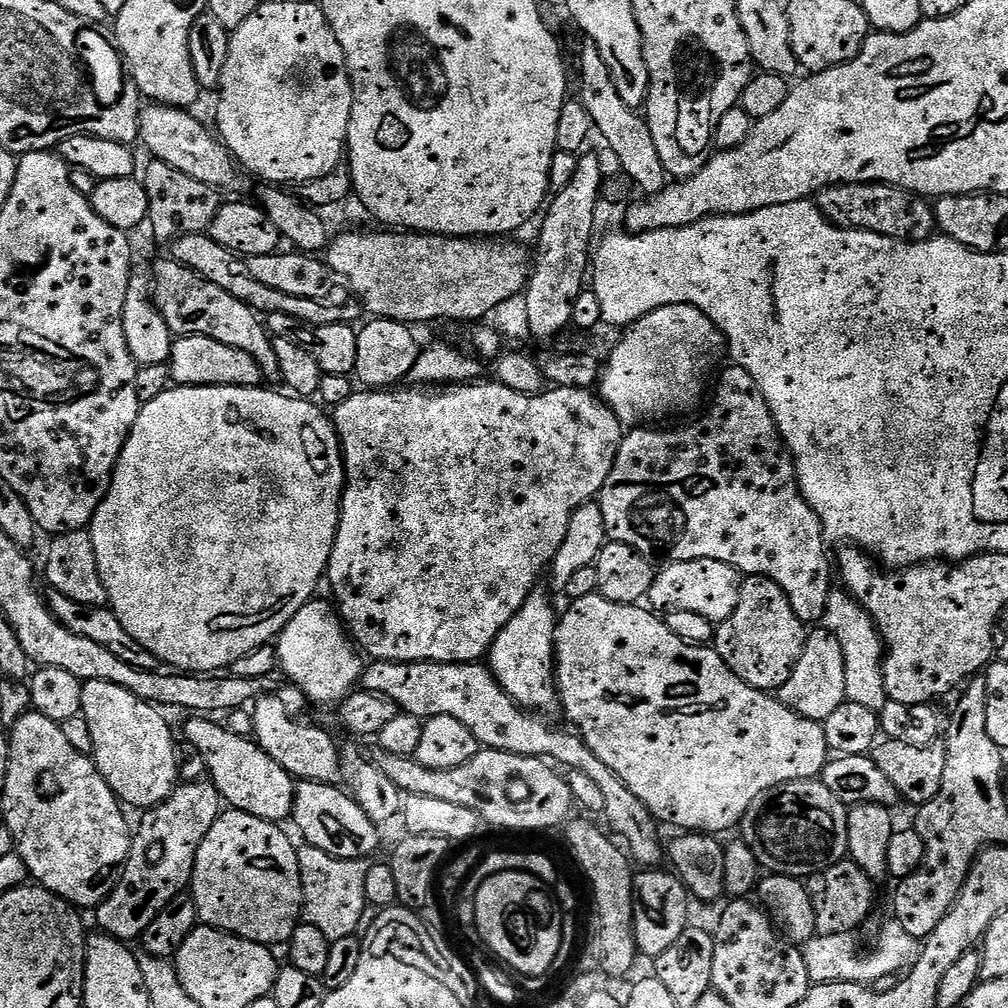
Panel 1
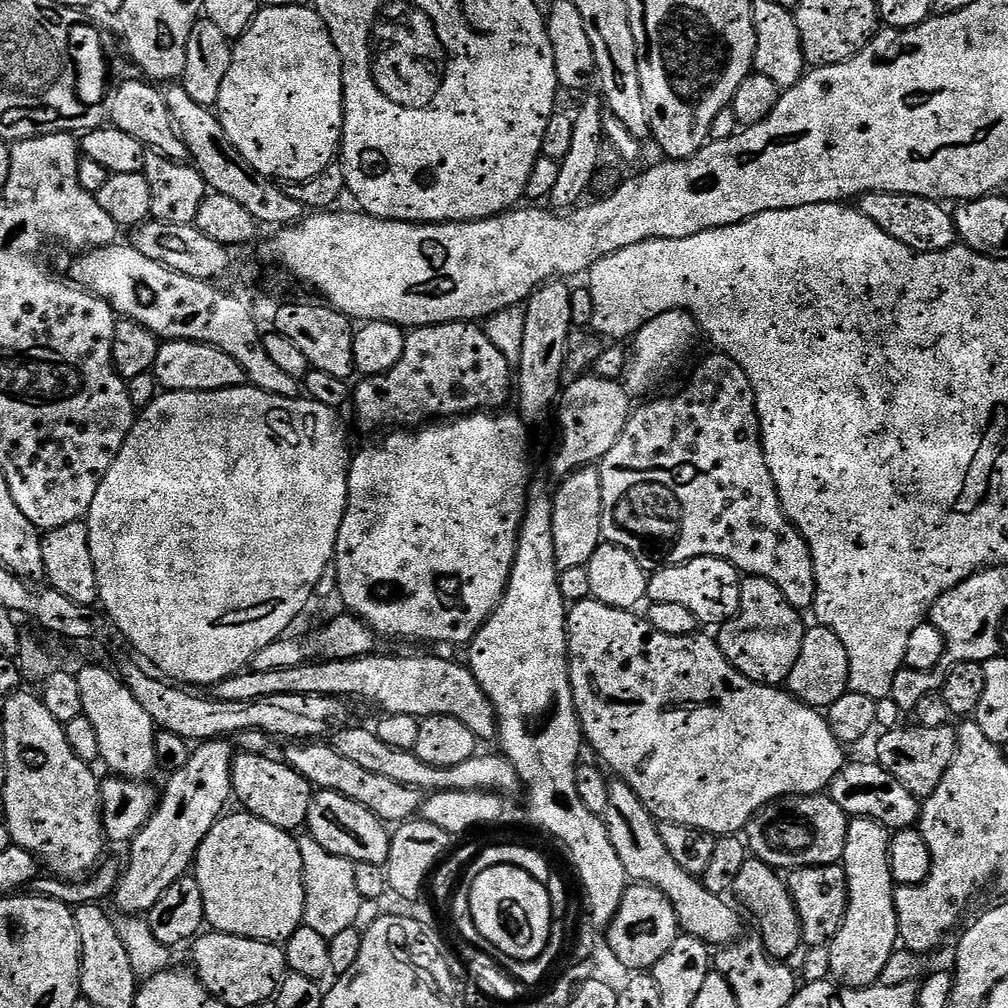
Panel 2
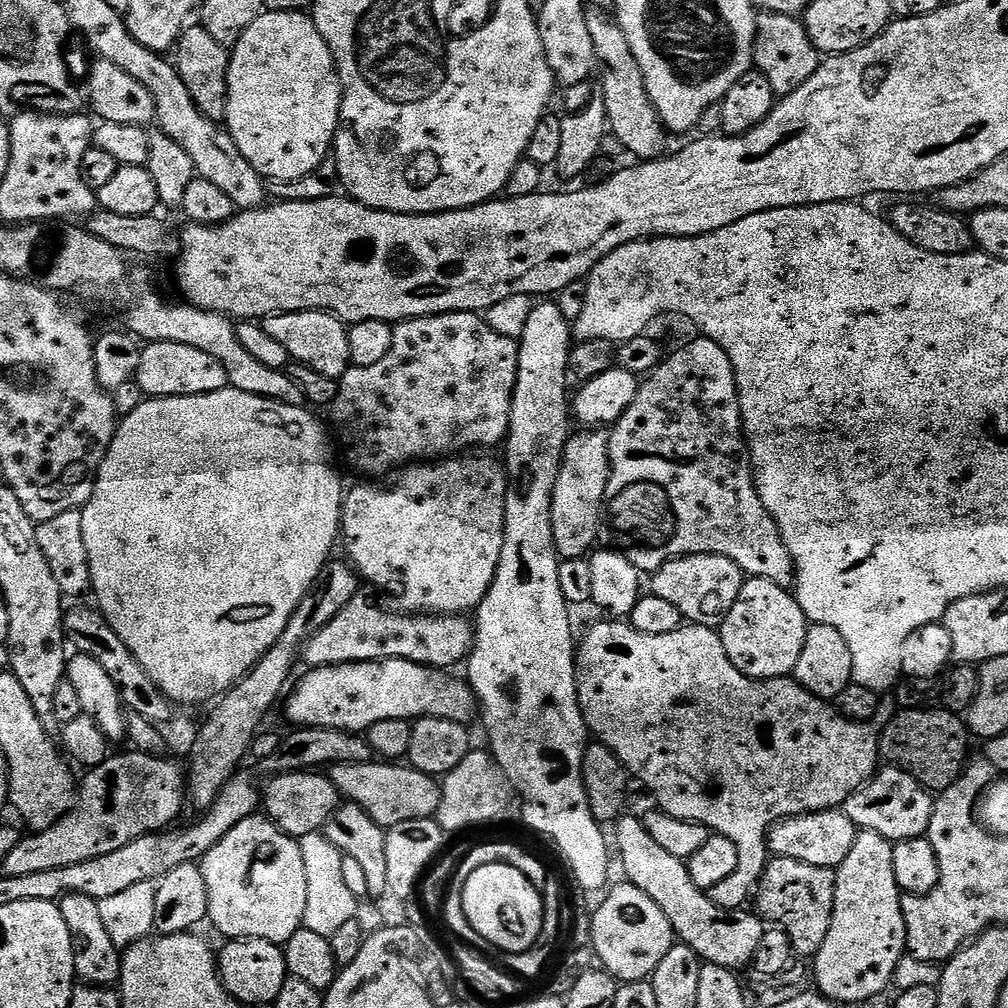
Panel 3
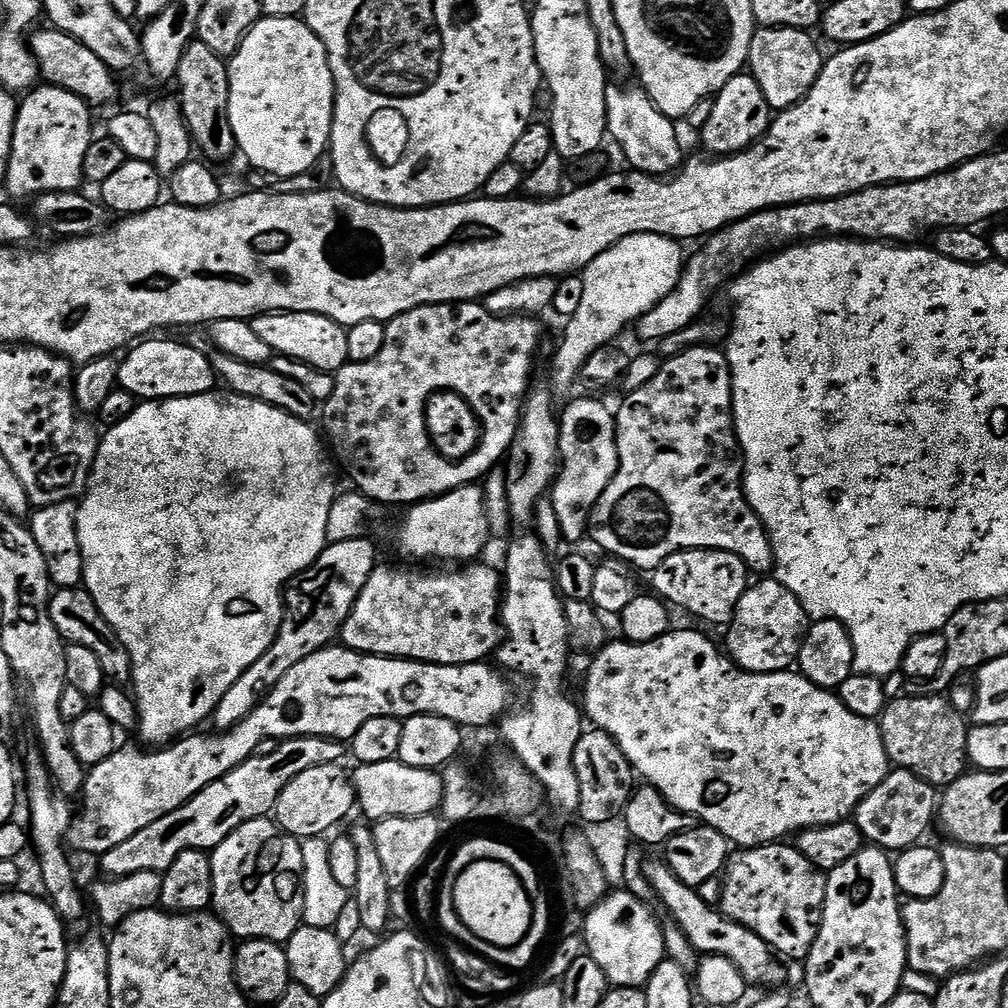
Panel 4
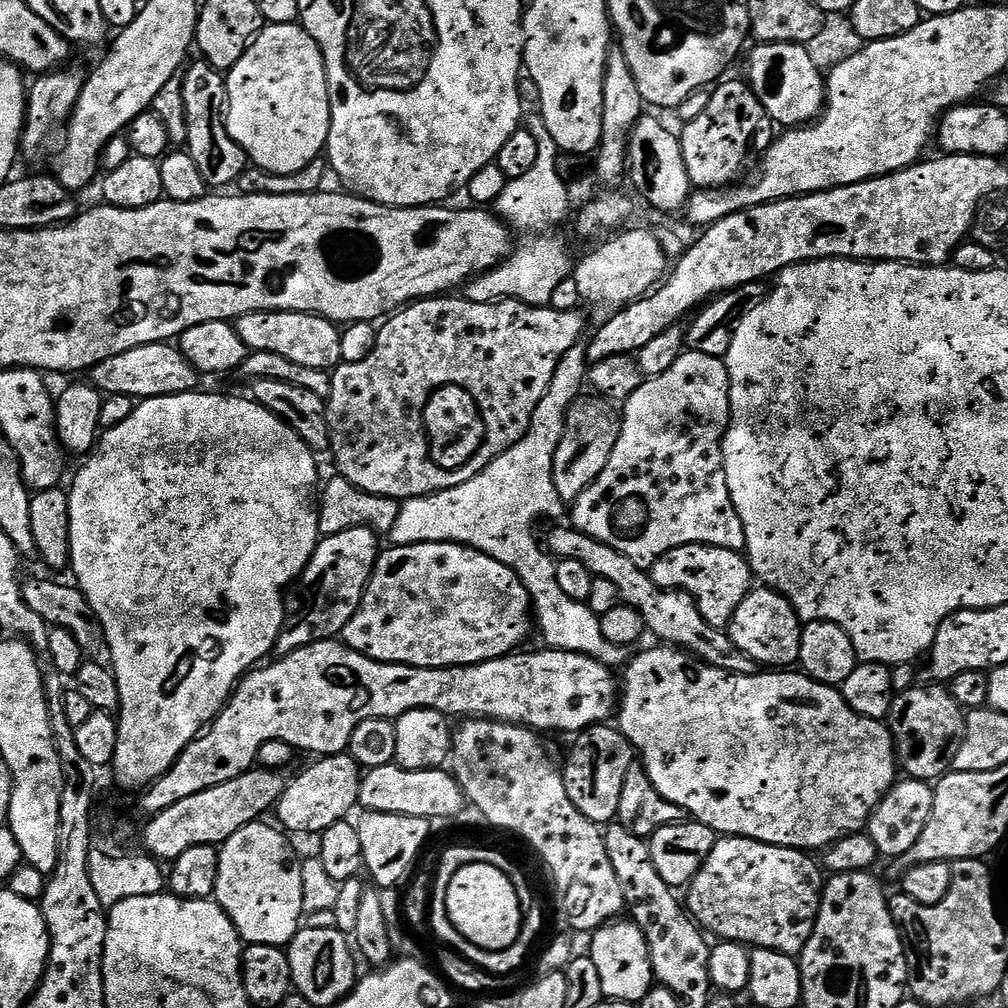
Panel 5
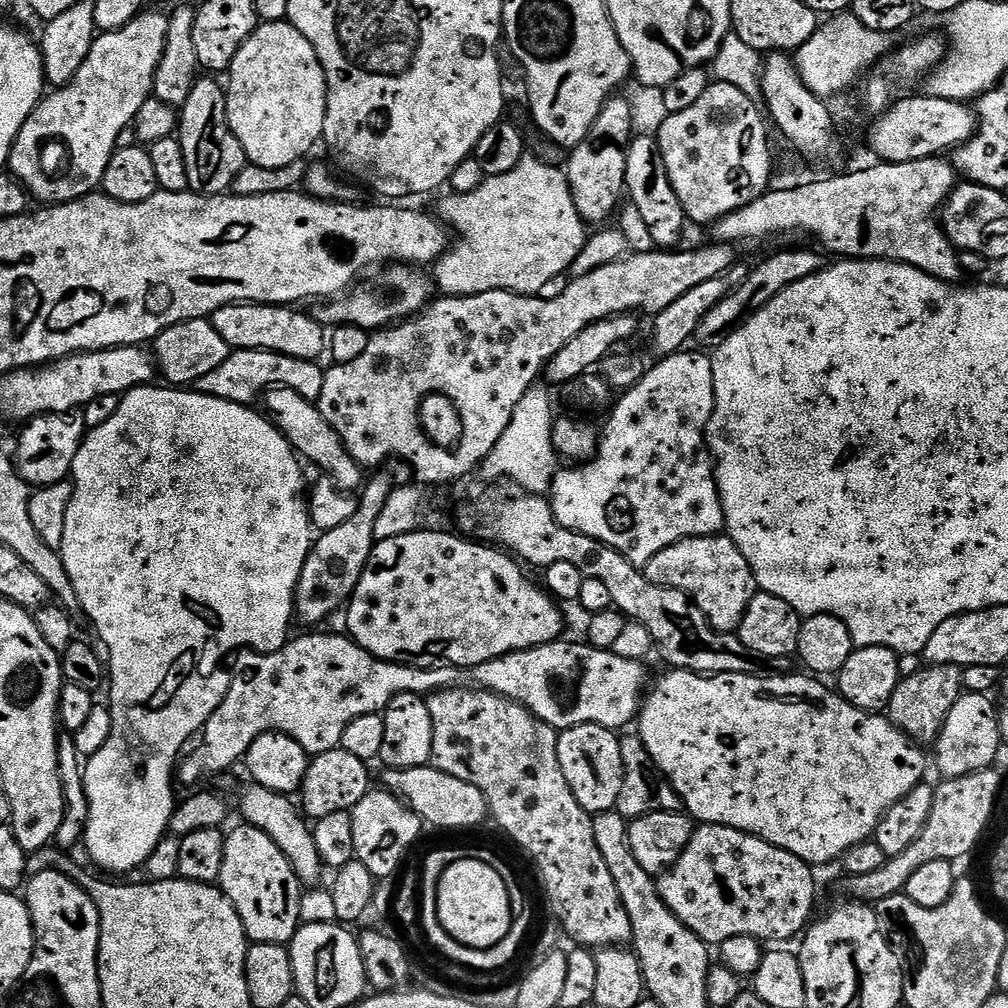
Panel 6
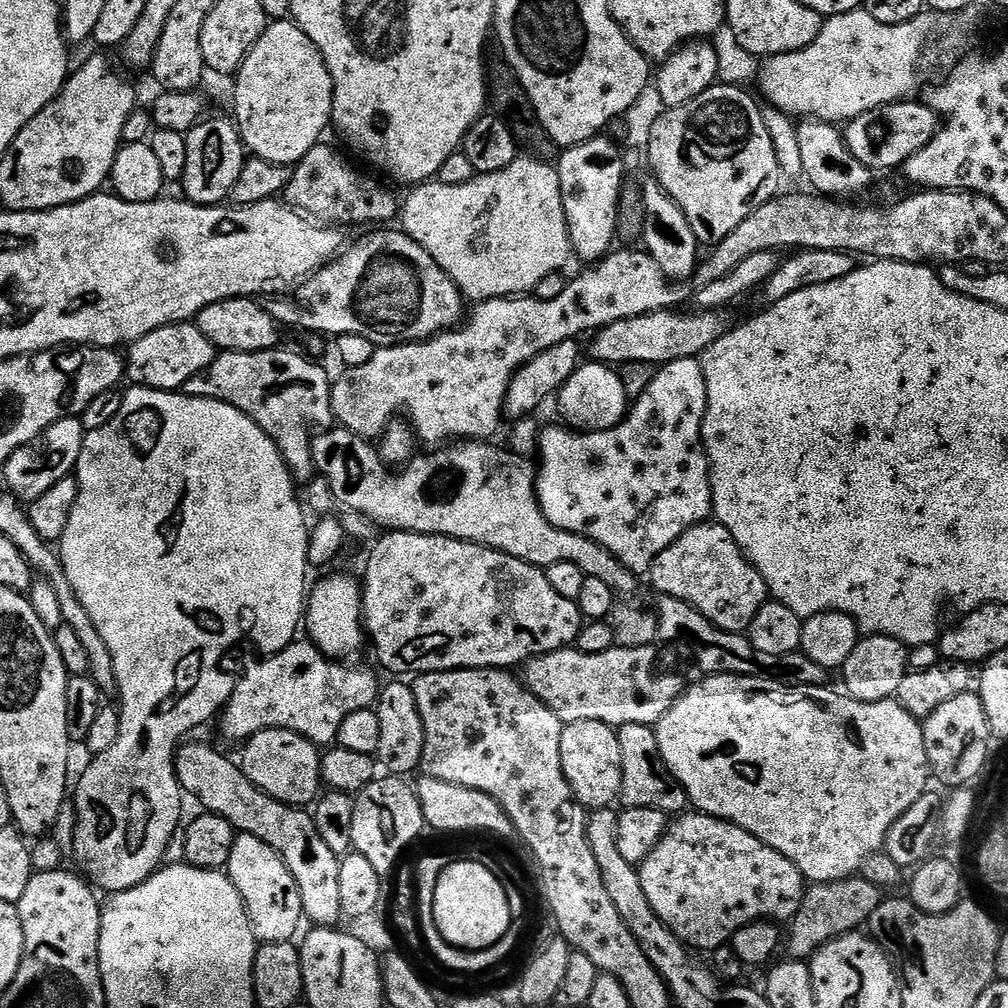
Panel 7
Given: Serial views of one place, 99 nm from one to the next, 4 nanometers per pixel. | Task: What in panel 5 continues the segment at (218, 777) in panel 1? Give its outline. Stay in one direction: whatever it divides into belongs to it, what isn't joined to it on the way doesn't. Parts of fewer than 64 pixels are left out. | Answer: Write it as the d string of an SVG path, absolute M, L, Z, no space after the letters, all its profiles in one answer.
M341 754L339 756L322 756L309 766L305 772L289 779L284 785L284 792L280 796L274 809L279 827L285 833L325 832L339 820L351 817L352 807L355 809L360 802L360 778L362 769L353 756Z

